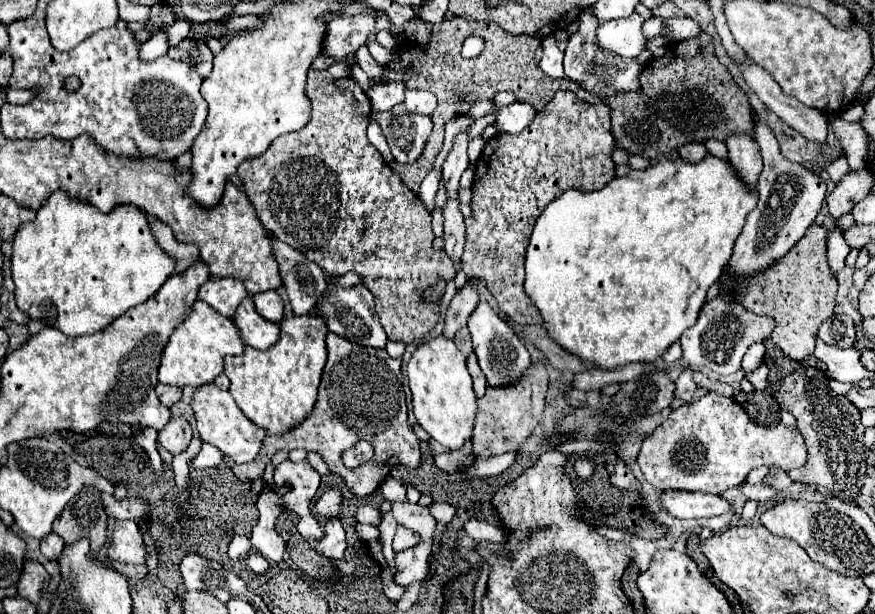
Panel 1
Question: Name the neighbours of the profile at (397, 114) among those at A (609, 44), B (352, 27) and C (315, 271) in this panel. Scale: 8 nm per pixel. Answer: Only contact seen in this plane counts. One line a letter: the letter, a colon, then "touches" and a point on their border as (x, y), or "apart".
A: apart
B: apart
C: apart

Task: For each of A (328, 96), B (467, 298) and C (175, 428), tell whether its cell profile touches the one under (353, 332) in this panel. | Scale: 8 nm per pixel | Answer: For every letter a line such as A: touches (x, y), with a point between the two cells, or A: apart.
A: touches (376, 310)
B: apart
C: apart

